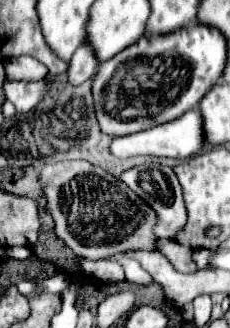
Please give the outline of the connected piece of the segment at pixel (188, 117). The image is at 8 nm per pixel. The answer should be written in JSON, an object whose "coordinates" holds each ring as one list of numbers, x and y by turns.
{"coordinates":[[191,110,187,114,183,114,179,120,155,126,151,130,143,130,131,136,121,136,115,138,111,144,111,152,117,158,129,158,129,156,139,156,139,154,151,154,151,156,169,156,169,158,191,158,195,154,199,154,205,148,205,130,203,130,203,116,201,110]]}

